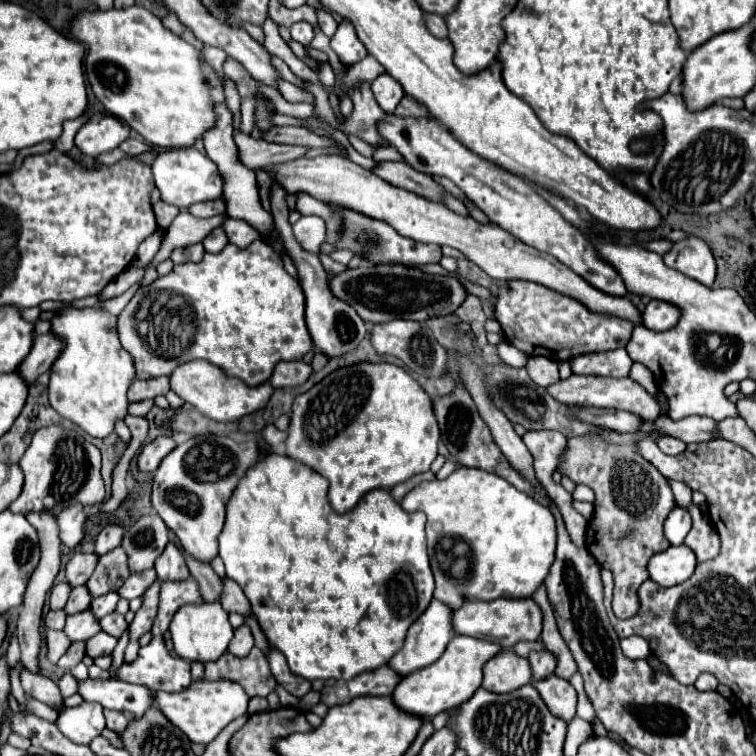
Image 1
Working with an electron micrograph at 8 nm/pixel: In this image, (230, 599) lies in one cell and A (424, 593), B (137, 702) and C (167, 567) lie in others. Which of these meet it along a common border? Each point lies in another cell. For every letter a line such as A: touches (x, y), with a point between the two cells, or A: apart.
A: touches (242, 592)
B: apart
C: apart

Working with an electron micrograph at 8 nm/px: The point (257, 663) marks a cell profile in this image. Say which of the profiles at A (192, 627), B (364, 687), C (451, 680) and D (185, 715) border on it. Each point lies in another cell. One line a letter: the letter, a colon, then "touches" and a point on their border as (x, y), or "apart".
A: touches (215, 660)
B: apart
C: apart
D: touches (230, 680)

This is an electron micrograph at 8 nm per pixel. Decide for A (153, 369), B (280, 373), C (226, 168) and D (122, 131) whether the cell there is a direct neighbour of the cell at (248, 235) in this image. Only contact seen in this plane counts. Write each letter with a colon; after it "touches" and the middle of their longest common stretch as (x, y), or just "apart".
A: touches (243, 247)
B: apart
C: touches (247, 223)
D: apart

